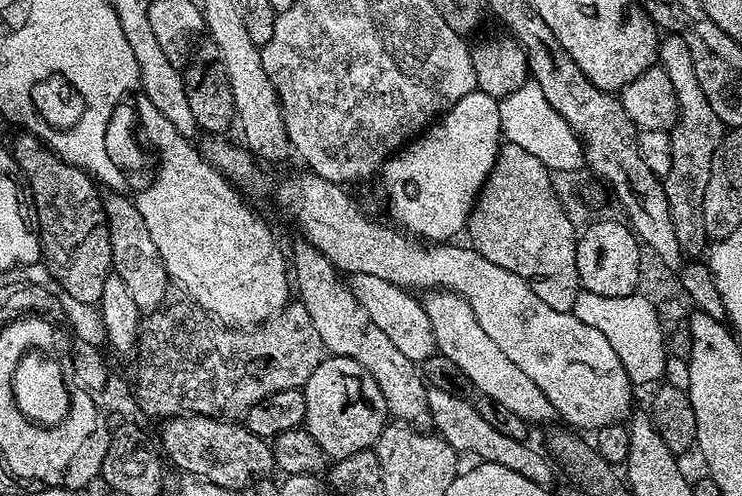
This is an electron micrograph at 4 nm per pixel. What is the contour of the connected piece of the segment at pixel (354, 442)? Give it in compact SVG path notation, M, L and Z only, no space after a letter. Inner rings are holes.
M329 355L321 360L302 391L306 398L303 427L328 455L329 461L344 460L350 454L369 451L389 423L386 398L382 398L378 382L374 382L372 375L358 366L354 358Z

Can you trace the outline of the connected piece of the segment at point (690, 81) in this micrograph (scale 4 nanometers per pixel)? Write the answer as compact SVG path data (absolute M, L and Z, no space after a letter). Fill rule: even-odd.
M668 34L659 41L658 64L666 70L666 78L670 78L670 86L674 86L676 101L680 107L680 119L670 129L672 138L670 174L662 178L666 190L666 202L670 204L670 218L674 218L674 230L678 235L681 249L687 255L698 254L701 251L702 254L708 244L705 223L702 219L702 202L706 202L710 166L714 162L718 146L724 141L726 129L718 114L714 114L710 102L706 102L702 86L698 86L698 74L694 74L694 62L682 38Z

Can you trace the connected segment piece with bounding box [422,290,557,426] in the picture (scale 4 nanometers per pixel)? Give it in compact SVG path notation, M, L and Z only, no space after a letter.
M432 290L427 293L428 297L423 297L422 303L426 314L430 318L430 326L434 330L434 342L436 352L439 355L450 358L462 369L462 374L470 378L473 389L480 396L489 396L498 406L506 406L506 410L514 410L518 418L527 420L529 425L544 424L547 420L557 419L554 406L550 406L550 398L498 350L498 346L478 326L478 318L474 318L474 310L470 310L470 302L462 298L456 292L446 292L443 290Z

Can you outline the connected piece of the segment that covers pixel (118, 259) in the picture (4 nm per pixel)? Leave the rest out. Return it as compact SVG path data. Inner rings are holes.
M109 191L103 197L104 213L108 219L110 234L110 250L112 251L112 272L126 282L126 290L134 297L134 303L140 307L141 313L155 312L165 303L164 295L168 292L170 281L168 271L162 262L162 254L158 254L158 246L150 239L150 230L146 230L146 222L142 222L142 214L138 214L135 199L119 192Z

